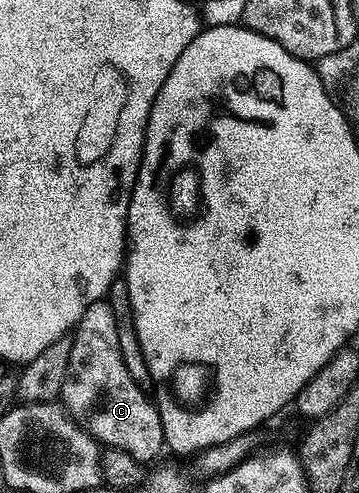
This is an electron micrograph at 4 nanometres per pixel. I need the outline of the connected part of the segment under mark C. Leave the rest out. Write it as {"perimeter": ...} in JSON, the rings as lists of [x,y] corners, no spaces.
{"perimeter":[[[103,300],[92,304],[73,331],[72,352],[68,356],[68,372],[64,376],[60,402],[66,413],[103,447],[128,452],[128,456],[143,464],[153,463],[155,461],[153,458],[164,450],[166,433],[158,415],[157,405],[152,401],[151,395],[140,389],[136,380],[132,380],[132,376],[128,376],[124,356],[120,356],[120,336],[116,328],[116,316],[109,301]]]}

